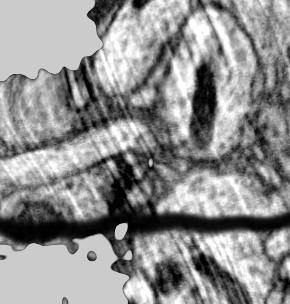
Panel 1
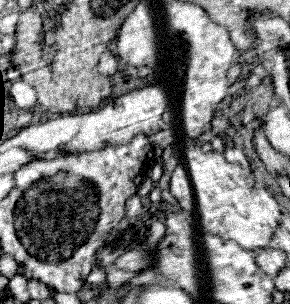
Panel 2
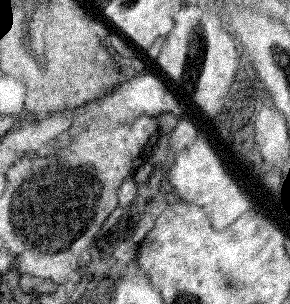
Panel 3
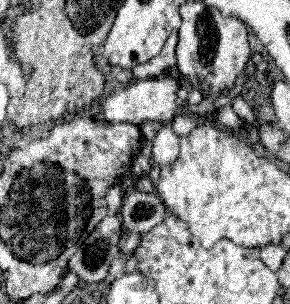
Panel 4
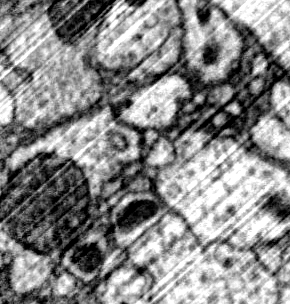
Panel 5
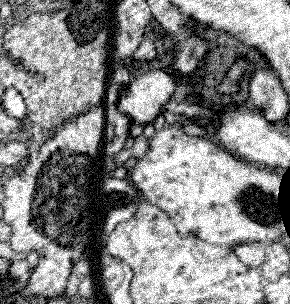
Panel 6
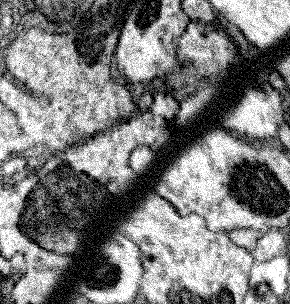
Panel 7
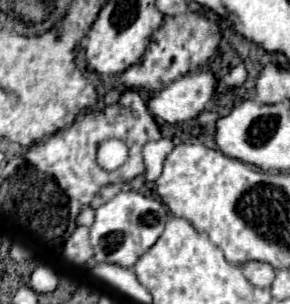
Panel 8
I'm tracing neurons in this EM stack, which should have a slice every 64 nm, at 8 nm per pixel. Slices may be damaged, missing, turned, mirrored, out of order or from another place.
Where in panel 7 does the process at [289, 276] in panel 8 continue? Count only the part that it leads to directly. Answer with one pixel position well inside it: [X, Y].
[272, 243]

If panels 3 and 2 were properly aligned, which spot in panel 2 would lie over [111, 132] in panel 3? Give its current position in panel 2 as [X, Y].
[115, 148]

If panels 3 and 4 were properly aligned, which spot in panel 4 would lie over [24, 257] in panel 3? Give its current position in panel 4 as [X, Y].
[9, 272]

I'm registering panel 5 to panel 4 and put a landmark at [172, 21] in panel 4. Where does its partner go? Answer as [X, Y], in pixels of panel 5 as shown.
[171, 16]

